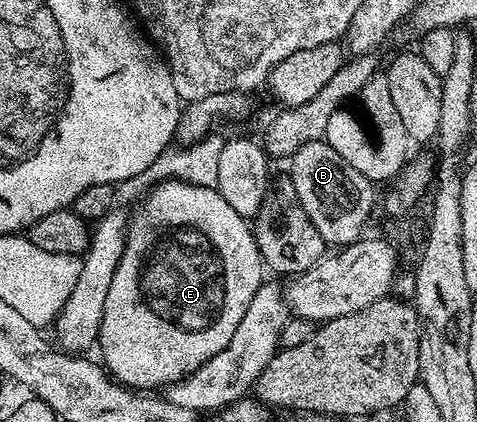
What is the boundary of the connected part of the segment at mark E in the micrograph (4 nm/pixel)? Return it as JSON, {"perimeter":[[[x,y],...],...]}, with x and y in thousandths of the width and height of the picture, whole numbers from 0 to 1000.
{"perimeter":[[[340,429],[325,443],[331,445],[308,467],[298,502],[283,519],[279,512],[270,521],[260,609],[252,614],[252,628],[243,633],[243,656],[235,656],[235,678],[226,685],[226,704],[218,713],[218,751],[203,810],[203,820],[214,822],[216,853],[212,851],[212,858],[220,877],[245,905],[275,922],[331,922],[323,917],[346,922],[361,908],[390,898],[411,874],[419,874],[419,865],[453,846],[453,836],[461,836],[470,818],[486,808],[486,789],[495,789],[495,770],[503,770],[512,742],[520,742],[520,723],[528,704],[537,704],[537,685],[545,685],[545,675],[553,668],[549,602],[532,566],[526,531],[512,514],[503,514],[503,505],[495,505],[495,495],[486,495],[486,486],[470,476],[470,467],[461,467],[455,448],[371,429]]]}

